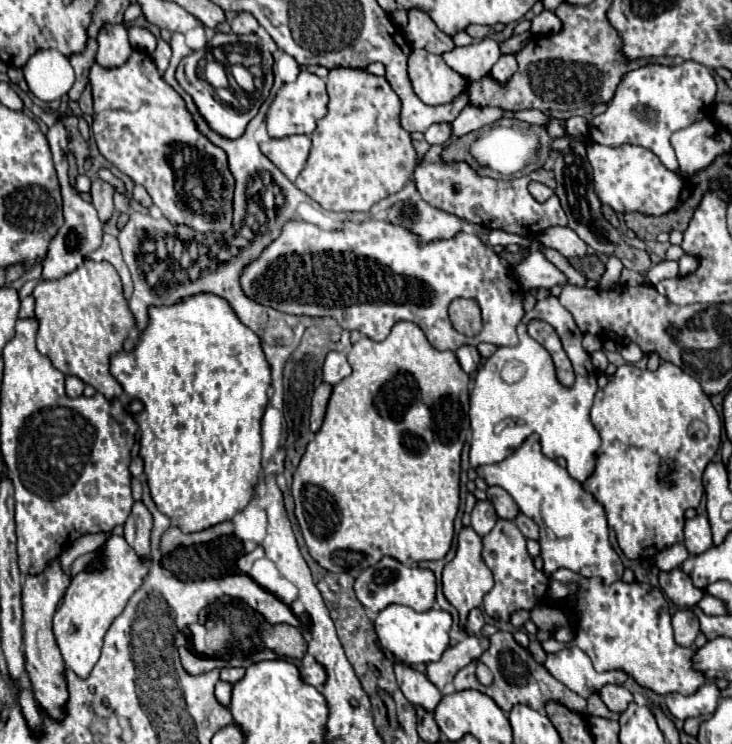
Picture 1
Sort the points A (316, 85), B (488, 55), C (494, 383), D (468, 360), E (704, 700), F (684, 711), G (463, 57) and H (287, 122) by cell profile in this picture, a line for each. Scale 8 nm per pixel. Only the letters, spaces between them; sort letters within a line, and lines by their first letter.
A H
B G
C
D
E F

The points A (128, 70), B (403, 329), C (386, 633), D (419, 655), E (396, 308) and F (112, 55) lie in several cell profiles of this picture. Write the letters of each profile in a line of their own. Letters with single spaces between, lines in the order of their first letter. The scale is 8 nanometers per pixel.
A
B
C D
E
F

